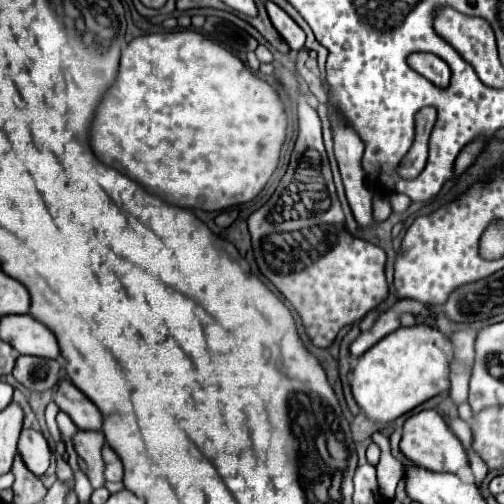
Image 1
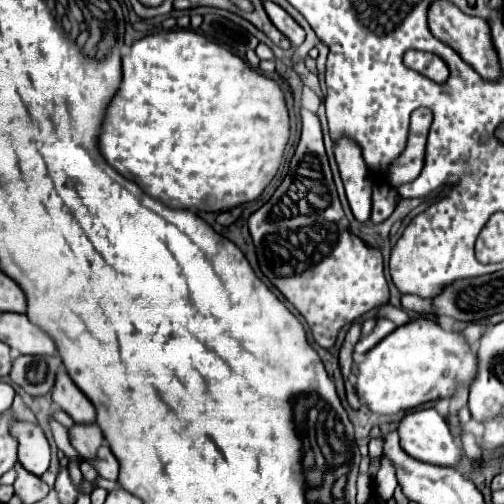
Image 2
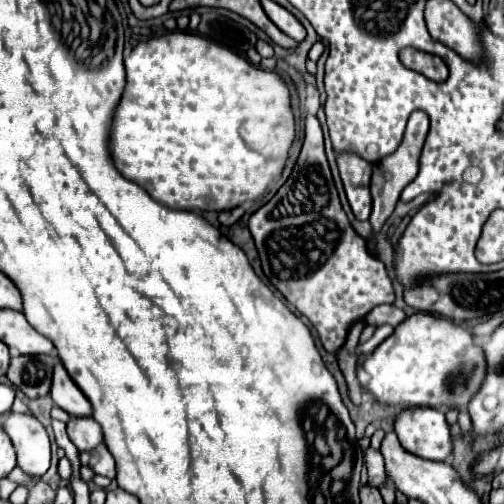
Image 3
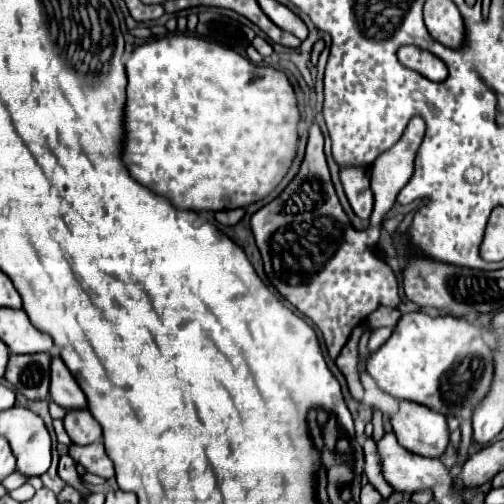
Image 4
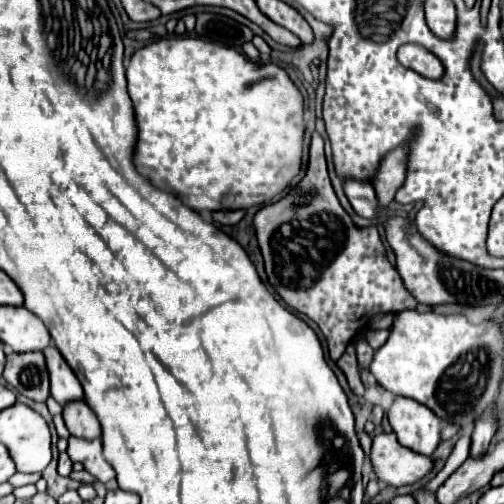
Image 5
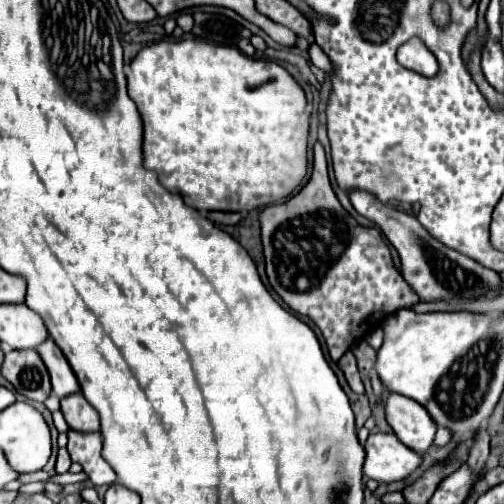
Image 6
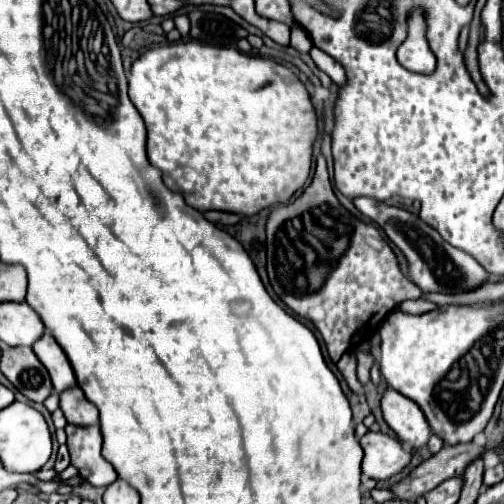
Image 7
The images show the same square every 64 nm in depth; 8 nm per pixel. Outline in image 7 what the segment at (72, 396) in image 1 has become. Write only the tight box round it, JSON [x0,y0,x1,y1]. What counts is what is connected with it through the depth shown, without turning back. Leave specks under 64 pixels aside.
[32,332,76,394]

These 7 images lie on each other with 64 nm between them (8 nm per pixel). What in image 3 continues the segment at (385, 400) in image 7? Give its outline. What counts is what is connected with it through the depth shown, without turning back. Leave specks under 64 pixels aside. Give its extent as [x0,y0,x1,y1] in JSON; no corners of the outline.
[394,408,452,462]

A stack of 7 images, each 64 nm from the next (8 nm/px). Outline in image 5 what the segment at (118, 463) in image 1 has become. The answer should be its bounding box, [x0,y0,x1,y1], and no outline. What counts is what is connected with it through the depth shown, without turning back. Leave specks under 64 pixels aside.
[68,436,114,482]

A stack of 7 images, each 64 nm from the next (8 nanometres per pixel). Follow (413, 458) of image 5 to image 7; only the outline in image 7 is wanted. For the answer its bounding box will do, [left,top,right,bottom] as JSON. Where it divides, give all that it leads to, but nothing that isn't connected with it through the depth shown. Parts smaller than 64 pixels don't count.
[360,432,412,480]

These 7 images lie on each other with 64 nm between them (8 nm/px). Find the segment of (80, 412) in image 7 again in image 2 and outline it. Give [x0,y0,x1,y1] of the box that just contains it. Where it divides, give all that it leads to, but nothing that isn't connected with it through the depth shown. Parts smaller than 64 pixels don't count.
[70,424,104,458]

